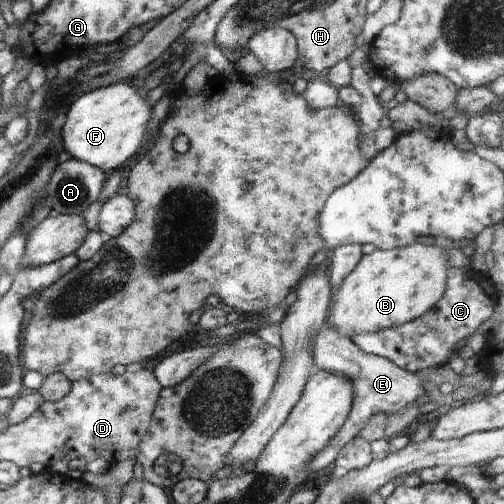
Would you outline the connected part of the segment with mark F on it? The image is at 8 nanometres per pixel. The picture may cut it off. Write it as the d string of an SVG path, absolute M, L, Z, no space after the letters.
M114 83L82 93L69 104L61 128L62 148L72 158L110 174L136 156L146 132L150 111L144 104L145 91L128 83Z

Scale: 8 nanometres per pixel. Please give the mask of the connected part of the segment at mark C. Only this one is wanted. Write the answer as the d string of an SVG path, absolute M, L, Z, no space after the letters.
M452 266L447 268L445 287L442 298L420 318L391 329L353 335L350 339L364 352L387 358L396 366L414 374L429 366L446 365L456 344L472 336L480 324L495 316L495 296L489 297L472 278L471 272L463 272Z

